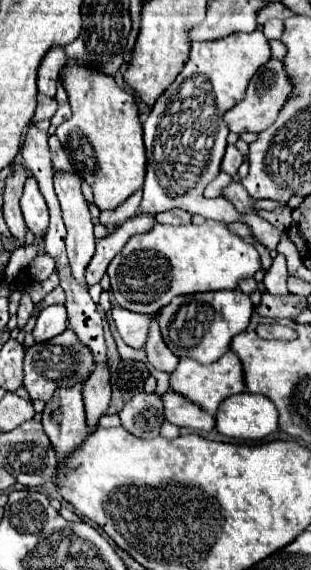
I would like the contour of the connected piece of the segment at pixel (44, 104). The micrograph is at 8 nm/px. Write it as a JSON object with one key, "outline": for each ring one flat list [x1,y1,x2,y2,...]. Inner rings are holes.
{"outline":[[39,95,39,103,35,110,35,117,33,117,33,123,37,123,39,119,51,119,57,109,57,101,53,97,45,97,45,95]]}

